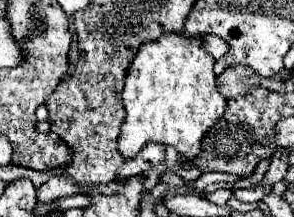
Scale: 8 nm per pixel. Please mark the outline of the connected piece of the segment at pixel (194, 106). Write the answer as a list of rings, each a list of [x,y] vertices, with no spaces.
[[[165,33],[161,39],[139,47],[121,93],[125,119],[117,147],[125,159],[133,159],[147,143],[155,141],[173,145],[185,167],[195,163],[195,157],[203,151],[201,143],[205,133],[217,123],[227,105],[217,91],[213,63],[215,59],[201,49],[201,37]]]

